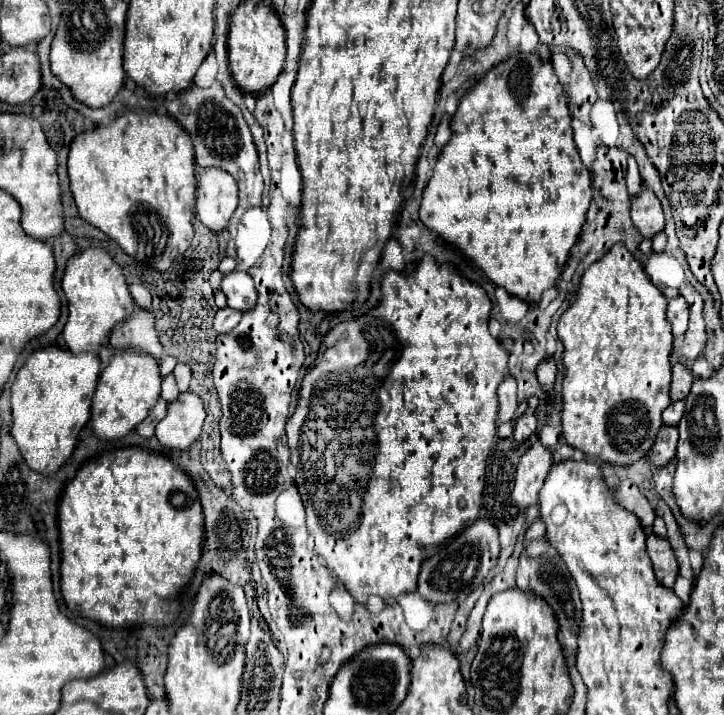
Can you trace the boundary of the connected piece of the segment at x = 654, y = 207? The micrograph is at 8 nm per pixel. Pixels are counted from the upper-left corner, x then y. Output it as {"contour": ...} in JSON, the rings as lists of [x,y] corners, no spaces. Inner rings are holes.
{"contour":[[[643,184],[643,192],[631,200],[631,216],[633,216],[633,224],[637,224],[639,232],[649,240],[657,232],[663,232],[665,228],[661,204],[653,194],[653,190],[647,188],[645,184]]]}

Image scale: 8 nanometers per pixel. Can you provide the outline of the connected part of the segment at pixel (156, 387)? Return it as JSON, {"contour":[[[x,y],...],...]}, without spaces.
{"contour":[[[115,352],[109,366],[99,376],[89,420],[91,432],[99,440],[117,440],[127,436],[155,406],[161,392],[161,380],[159,364],[151,356],[141,356],[137,352]]]}

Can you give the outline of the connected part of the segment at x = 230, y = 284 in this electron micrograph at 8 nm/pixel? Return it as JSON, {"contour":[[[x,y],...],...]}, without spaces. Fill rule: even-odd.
{"contour":[[[233,270],[233,272],[225,274],[225,278],[221,282],[221,290],[227,296],[229,308],[247,312],[247,310],[255,308],[255,304],[257,304],[257,290],[247,272]]]}

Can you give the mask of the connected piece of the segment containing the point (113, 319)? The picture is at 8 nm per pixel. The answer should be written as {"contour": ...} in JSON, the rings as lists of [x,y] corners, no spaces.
{"contour":[[[89,248],[73,256],[67,264],[61,286],[69,300],[69,320],[63,328],[63,340],[73,354],[97,354],[107,344],[107,338],[113,332],[113,328],[117,324],[127,322],[135,310],[135,302],[127,288],[121,266],[117,266],[115,260],[103,250]]]}

